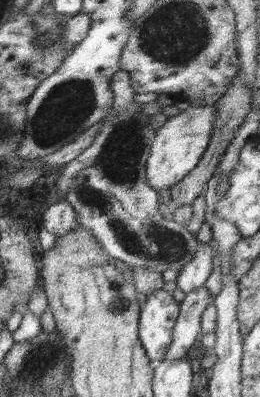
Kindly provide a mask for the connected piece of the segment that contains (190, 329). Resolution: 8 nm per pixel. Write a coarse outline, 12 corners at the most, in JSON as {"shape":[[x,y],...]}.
{"shape":[[205,285],[185,295],[164,361],[188,356],[214,298]]}

